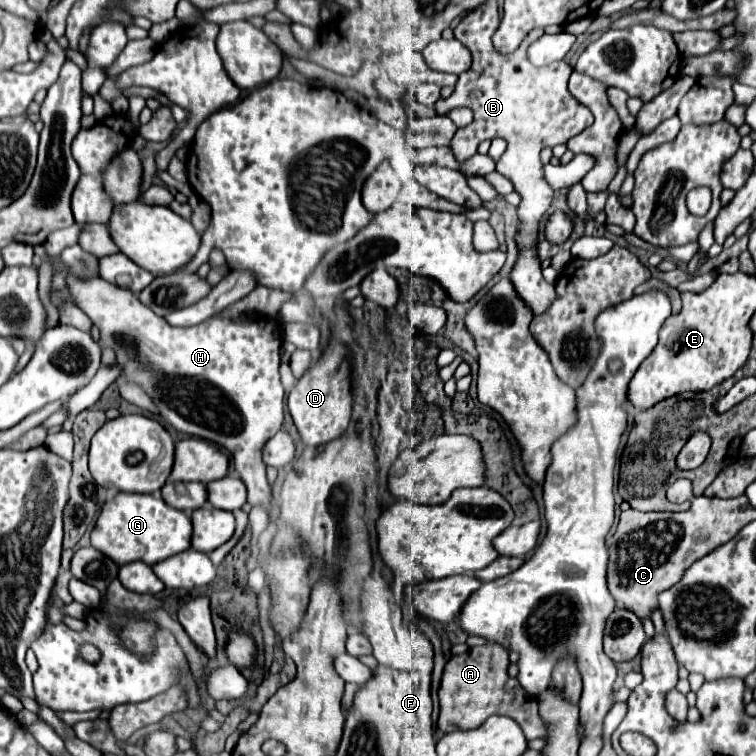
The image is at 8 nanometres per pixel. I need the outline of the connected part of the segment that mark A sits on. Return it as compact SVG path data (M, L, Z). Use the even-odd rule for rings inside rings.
M495 642L487 646L469 648L465 654L459 656L451 656L443 670L443 680L439 688L441 712L437 728L443 734L455 730L471 730L479 728L489 716L501 714L517 720L517 724L523 728L529 740L547 738L549 726L541 720L537 712L537 698L525 692L515 678L509 678L507 666L509 666L509 652ZM525 696L527 696L527 712L525 712Z

